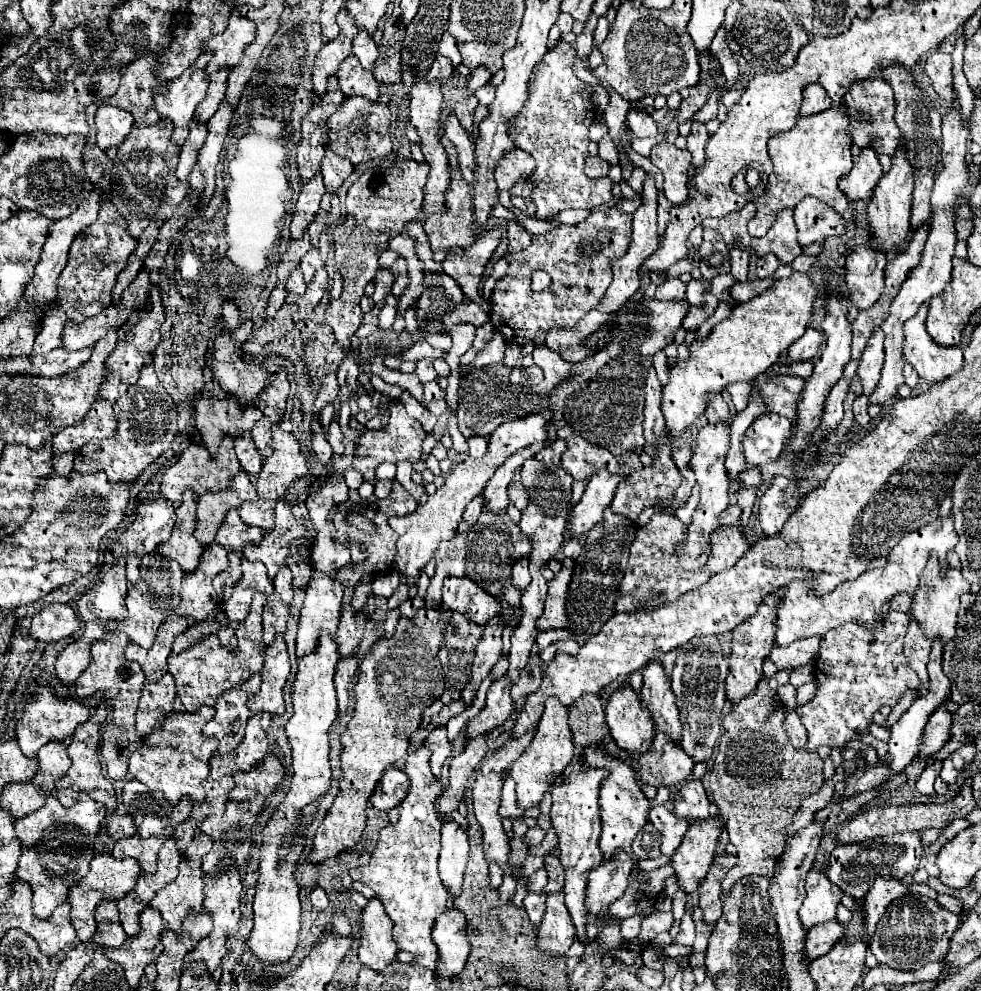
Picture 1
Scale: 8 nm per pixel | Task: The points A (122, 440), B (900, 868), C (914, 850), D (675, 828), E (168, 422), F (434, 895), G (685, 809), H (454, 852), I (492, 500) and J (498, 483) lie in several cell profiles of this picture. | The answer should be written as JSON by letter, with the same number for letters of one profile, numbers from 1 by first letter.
{"A":1,"B":2,"C":2,"D":3,"E":1,"F":4,"G":5,"H":6,"I":7,"J":7}

